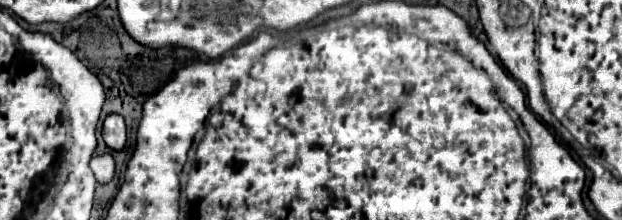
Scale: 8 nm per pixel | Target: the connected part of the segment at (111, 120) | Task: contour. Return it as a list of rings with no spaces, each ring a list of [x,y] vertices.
[[[108,114],[104,118],[104,128],[102,128],[102,138],[112,150],[122,150],[126,144],[126,126],[122,116],[118,114]]]

